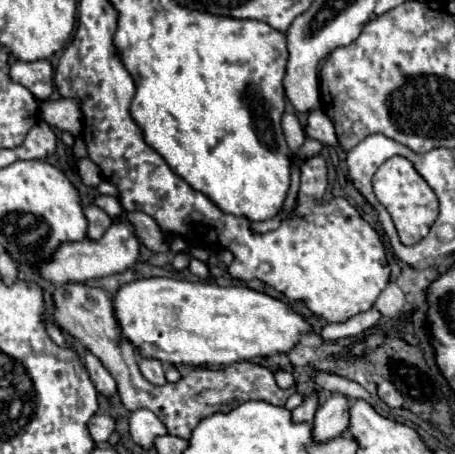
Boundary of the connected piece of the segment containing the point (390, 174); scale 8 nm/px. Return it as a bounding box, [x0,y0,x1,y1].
[373,156,439,244]

